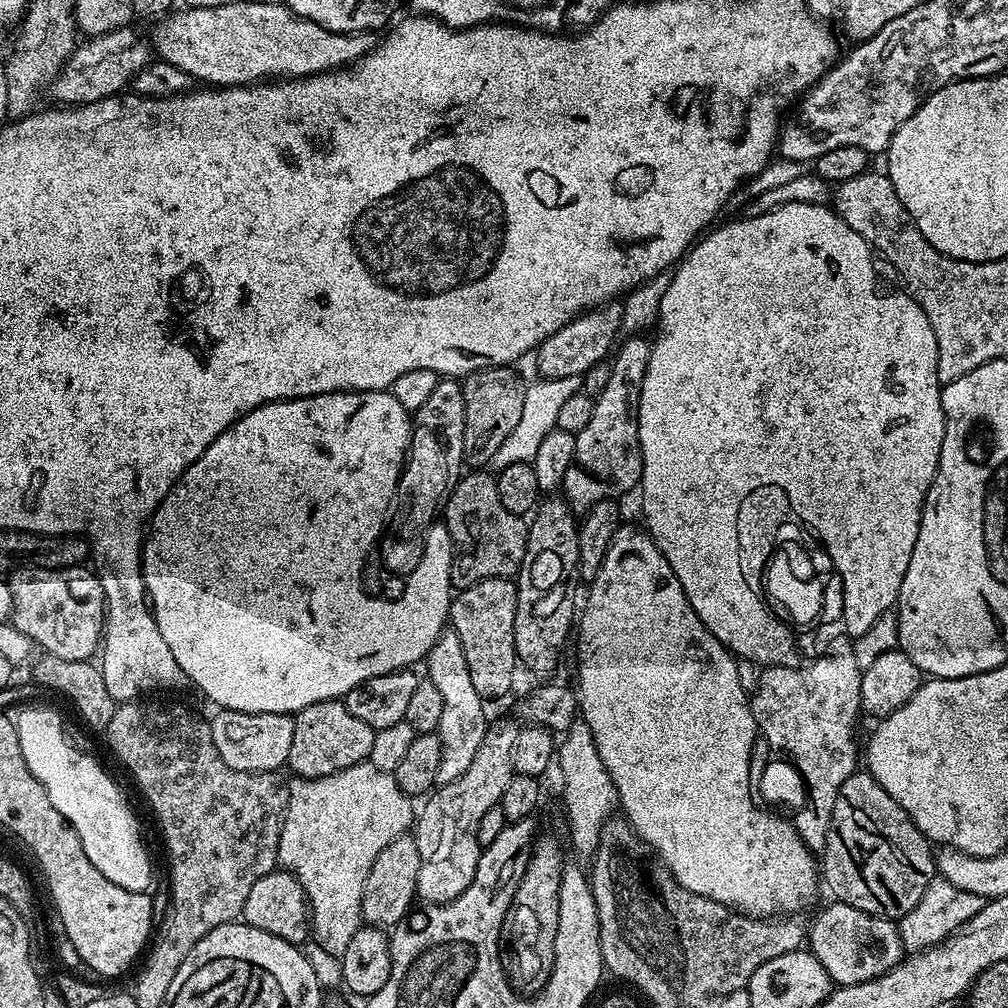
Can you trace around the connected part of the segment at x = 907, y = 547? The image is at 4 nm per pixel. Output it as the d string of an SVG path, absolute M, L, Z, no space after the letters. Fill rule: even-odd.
M790 202L770 210L766 214L744 216L739 219L732 220L729 224L722 225L721 228L713 227L707 234L701 235L696 243L688 249L683 259L675 265L670 286L666 286L666 294L662 297L662 306L658 317L660 333L657 334L656 340L651 341L652 353L650 354L650 362L646 366L646 378L642 378L642 398L638 402L638 438L642 450L642 474L640 475L638 493L640 492L640 504L644 507L645 522L643 521L643 523L646 525L646 531L658 546L658 550L662 550L666 562L670 562L670 570L674 570L678 582L682 582L682 590L686 594L694 614L698 614L702 626L706 626L706 630L710 630L710 634L714 634L714 638L718 638L718 642L722 642L733 656L749 659L750 662L754 662L759 666L771 666L789 663L790 658L786 654L788 632L784 632L784 628L780 628L780 622L778 622L778 618L774 618L770 608L760 608L760 604L756 604L756 596L752 596L752 592L748 592L748 588L744 588L744 580L740 580L740 568L736 568L736 532L722 532L728 526L733 526L734 502L744 500L744 492L749 492L752 484L784 484L784 489L790 493L793 502L798 502L800 516L808 516L808 524L816 524L820 536L824 536L828 549L832 551L832 557L835 558L836 564L840 564L840 572L844 572L846 614L842 618L842 625L844 624L845 628L843 628L843 631L852 638L866 634L866 630L870 630L870 626L874 626L874 622L878 622L880 615L889 611L899 601L902 578L906 578L906 570L910 566L910 554L914 554L914 542L918 542L920 515L924 509L926 494L936 477L940 451L942 450L942 438L944 437L944 415L942 414L942 402L940 401L942 385L938 378L938 338L934 338L934 330L930 327L930 318L926 318L922 306L918 306L918 302L913 296L908 295L907 291L883 292L880 289L880 280L876 277L877 257L874 255L872 245L862 238L862 234L850 230L848 223L827 203Z

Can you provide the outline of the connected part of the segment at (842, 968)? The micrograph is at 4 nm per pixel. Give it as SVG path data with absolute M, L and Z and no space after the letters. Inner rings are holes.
M832 902L829 908L817 914L806 940L810 951L826 968L833 985L842 988L870 982L886 974L906 956L897 921L886 916L871 916L839 902Z

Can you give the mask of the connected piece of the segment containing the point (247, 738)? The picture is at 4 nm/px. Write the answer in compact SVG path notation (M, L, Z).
M220 710L215 713L216 717L211 717L212 737L214 738L214 746L218 746L218 754L222 754L222 762L226 762L226 766L234 766L234 770L242 770L243 772L280 772L287 765L288 755L290 754L290 742L294 738L294 719L289 714L246 714L238 710Z

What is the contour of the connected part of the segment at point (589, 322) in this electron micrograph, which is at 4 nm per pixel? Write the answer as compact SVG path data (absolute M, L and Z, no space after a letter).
M609 302L580 313L566 326L559 328L553 336L543 340L539 348L535 349L534 357L536 356L539 375L546 380L583 377L584 372L590 370L590 366L607 361L617 343L616 335L621 335L620 323L623 317L624 309L616 302Z

